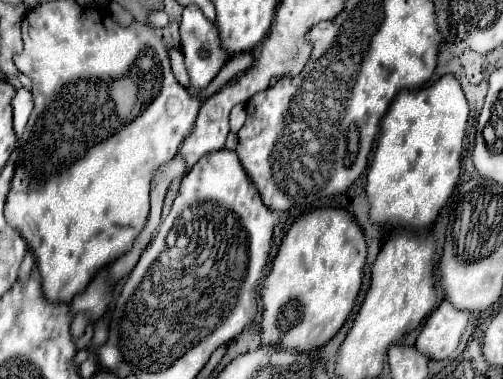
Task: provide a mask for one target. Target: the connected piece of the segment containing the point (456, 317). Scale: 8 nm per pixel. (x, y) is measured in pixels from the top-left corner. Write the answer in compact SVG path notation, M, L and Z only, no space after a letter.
M444 300L424 322L424 328L416 340L418 352L434 360L448 358L456 350L460 336L468 326L468 316L468 312L462 312Z

